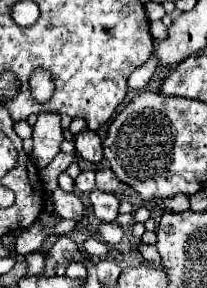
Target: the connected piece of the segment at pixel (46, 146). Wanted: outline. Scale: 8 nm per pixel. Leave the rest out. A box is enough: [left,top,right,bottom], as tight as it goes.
[33,113,63,169]

